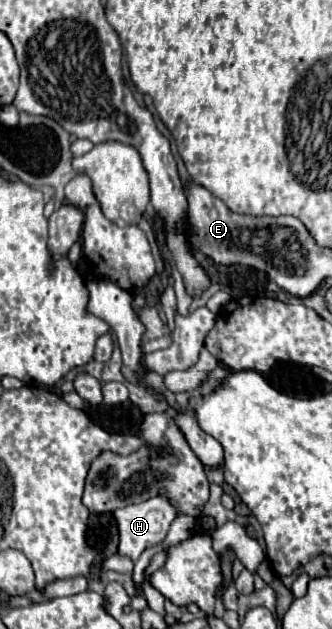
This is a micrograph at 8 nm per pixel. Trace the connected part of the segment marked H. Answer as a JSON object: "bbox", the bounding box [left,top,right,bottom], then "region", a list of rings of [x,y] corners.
{"bbox":[114,497,176,562],"region":[[[154,497],[116,509],[114,517],[119,531],[118,553],[136,562],[148,547],[162,543],[170,523],[176,519],[176,509],[168,499]]]}

